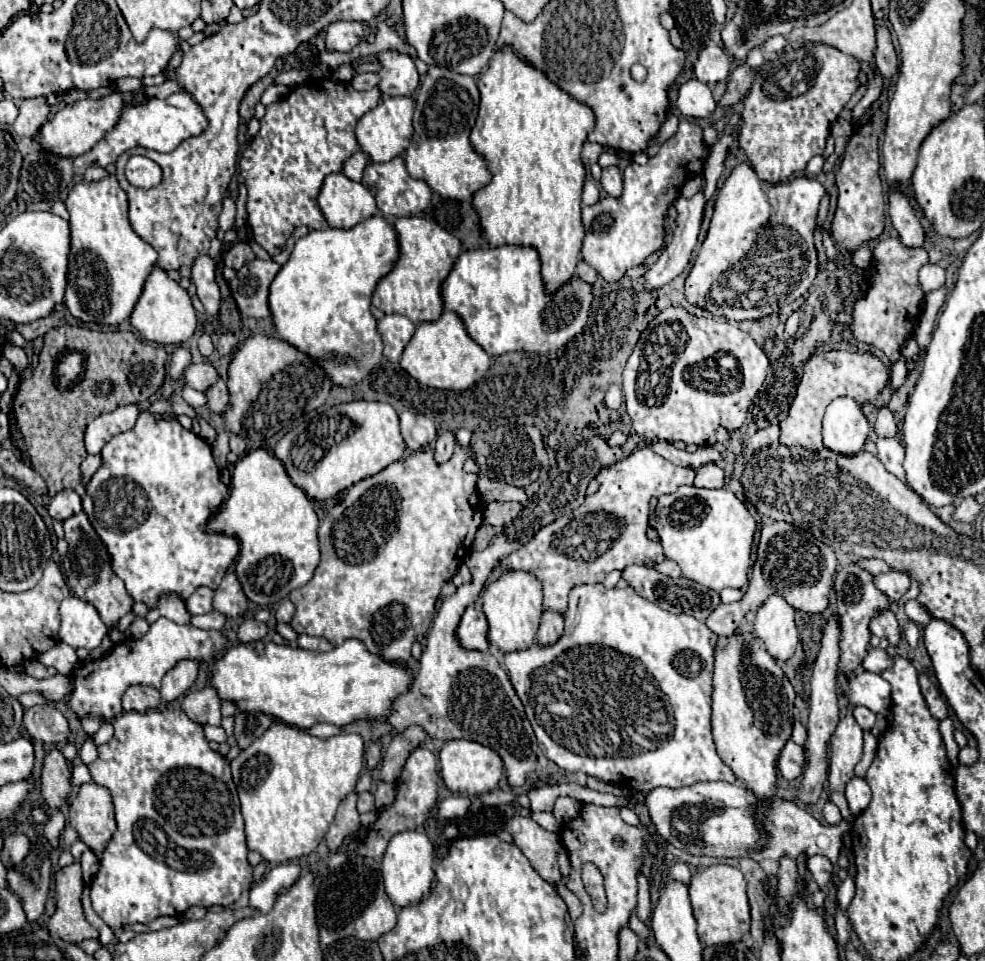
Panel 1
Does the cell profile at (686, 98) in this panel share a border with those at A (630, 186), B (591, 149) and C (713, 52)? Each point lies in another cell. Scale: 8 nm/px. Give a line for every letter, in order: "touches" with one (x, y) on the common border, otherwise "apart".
A: touches (687, 117)
B: apart
C: touches (701, 81)

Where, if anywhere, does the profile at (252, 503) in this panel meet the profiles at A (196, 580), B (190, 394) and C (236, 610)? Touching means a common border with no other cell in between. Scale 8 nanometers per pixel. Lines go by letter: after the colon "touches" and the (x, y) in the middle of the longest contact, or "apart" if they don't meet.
A: touches (224, 532)
B: apart
C: touches (241, 586)

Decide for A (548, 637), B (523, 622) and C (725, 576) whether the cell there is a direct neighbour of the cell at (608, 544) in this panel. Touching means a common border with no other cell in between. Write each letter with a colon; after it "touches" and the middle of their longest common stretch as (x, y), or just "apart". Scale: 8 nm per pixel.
A: touches (555, 611)
B: touches (537, 578)
C: touches (675, 490)

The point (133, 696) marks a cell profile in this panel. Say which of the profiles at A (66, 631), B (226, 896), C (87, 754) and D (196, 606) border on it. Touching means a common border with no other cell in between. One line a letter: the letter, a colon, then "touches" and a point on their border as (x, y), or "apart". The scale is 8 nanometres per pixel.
A: apart
B: touches (139, 711)
C: apart
D: apart

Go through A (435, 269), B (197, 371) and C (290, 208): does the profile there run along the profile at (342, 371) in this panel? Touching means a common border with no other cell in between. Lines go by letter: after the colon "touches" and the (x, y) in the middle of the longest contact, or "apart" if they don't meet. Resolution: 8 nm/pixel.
A: touches (393, 265)
B: apart
C: touches (320, 229)

